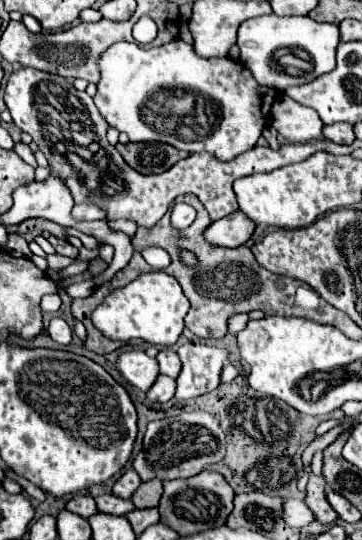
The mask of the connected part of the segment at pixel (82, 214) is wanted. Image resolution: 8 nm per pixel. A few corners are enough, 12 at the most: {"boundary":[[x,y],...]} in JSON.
{"boundary":[[93,203],[75,205],[77,221],[103,221],[107,213]]}

